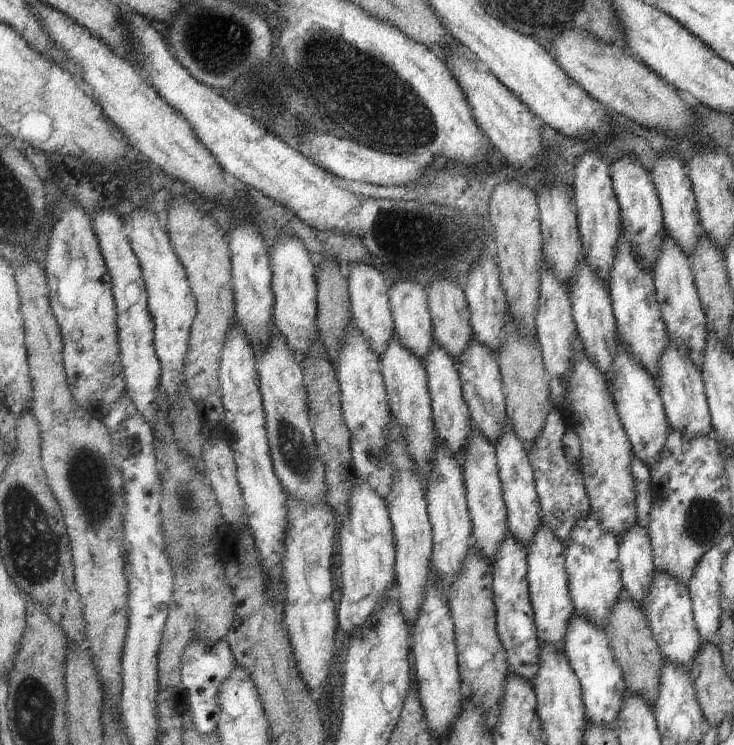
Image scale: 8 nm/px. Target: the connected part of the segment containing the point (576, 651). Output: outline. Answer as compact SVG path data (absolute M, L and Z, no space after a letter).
M578 613L575 614L566 637L566 654L580 678L587 720L596 727L615 726L618 713L624 706L627 686L623 679L623 670L616 662L605 630L590 623L585 617L580 617Z

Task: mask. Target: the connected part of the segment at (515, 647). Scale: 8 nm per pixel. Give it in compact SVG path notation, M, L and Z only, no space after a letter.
M508 534L500 554L494 562L494 594L497 609L497 628L503 643L511 670L528 680L533 686L542 661L542 641L536 625L536 611L532 605L528 581L528 548L511 540Z

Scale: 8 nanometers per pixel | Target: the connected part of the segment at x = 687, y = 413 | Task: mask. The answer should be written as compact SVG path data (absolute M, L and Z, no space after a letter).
M669 340L658 361L656 386L666 423L671 429L690 437L707 437L712 434L700 370L697 370L687 357L681 356L678 347Z

